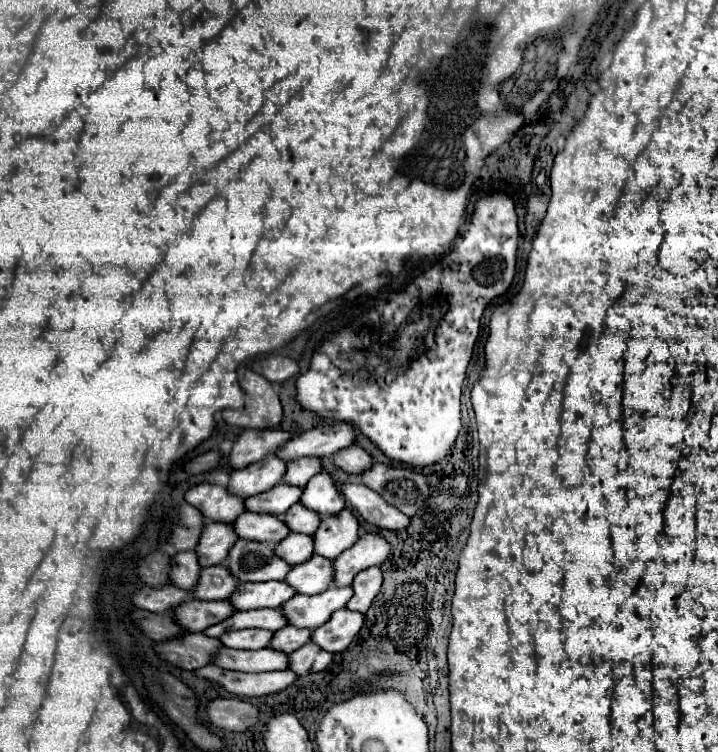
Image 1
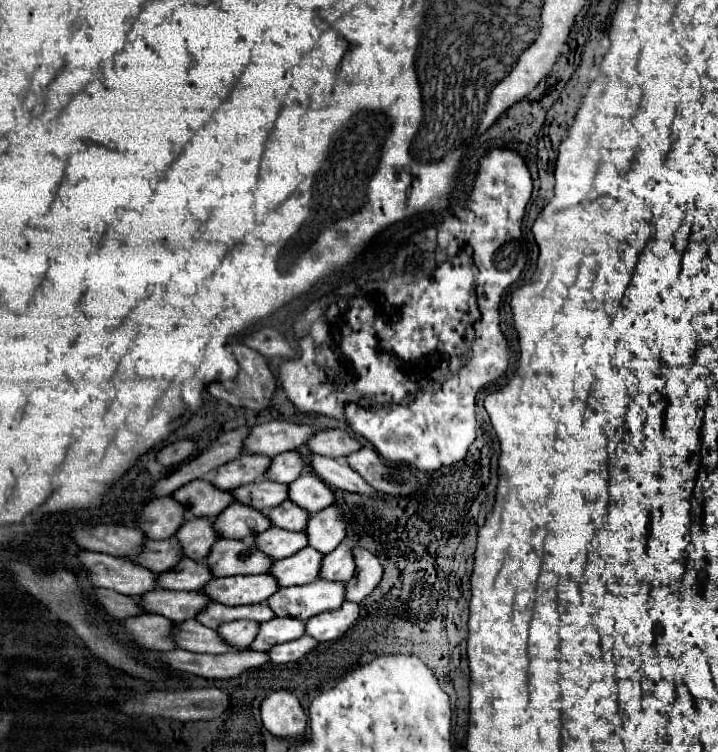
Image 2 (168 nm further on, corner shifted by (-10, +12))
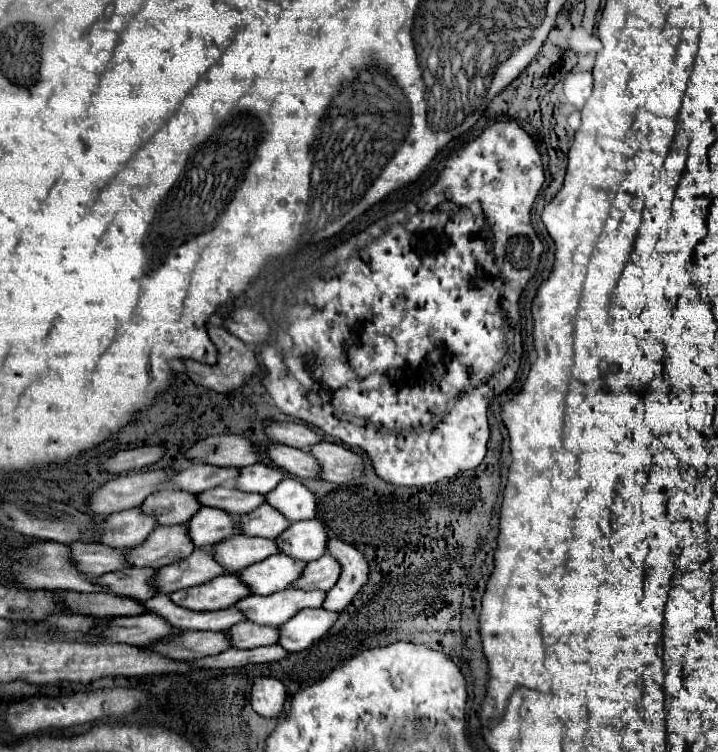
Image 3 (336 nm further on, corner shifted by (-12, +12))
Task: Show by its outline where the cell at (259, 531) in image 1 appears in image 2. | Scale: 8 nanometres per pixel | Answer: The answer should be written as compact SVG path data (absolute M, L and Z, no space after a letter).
M232 502L226 510L222 510L222 514L218 514L218 518L214 518L212 526L220 538L240 540L268 530L270 522L268 518L264 518L262 512L250 506L242 506L240 502Z

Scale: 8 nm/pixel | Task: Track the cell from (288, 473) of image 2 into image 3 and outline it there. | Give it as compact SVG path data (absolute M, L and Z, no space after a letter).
M252 464L240 470L240 478L236 478L236 488L244 492L258 492L258 494L268 494L278 486L278 482L284 478L284 474L272 466L272 464Z

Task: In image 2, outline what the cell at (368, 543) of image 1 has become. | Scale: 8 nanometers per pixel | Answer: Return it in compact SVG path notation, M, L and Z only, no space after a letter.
M342 542L336 550L322 558L320 578L330 582L346 582L354 576L354 558L352 558L352 542Z

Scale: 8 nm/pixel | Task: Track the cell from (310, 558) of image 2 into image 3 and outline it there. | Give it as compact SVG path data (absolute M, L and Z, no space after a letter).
M286 554L268 556L264 562L240 570L240 580L256 594L272 594L292 586L304 572L306 562Z

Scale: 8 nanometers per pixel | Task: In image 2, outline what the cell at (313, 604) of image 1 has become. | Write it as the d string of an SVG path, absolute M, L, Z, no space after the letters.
M310 582L304 586L278 588L276 594L266 600L278 618L290 616L298 620L308 620L320 612L334 610L344 602L344 584L342 582Z

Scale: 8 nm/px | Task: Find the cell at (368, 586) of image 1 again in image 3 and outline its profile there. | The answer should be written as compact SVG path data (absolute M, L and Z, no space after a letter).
M330 538L328 552L332 552L332 556L342 564L342 574L336 586L328 592L324 608L344 610L368 582L368 572L370 572L368 560L352 544L342 542L340 538Z

